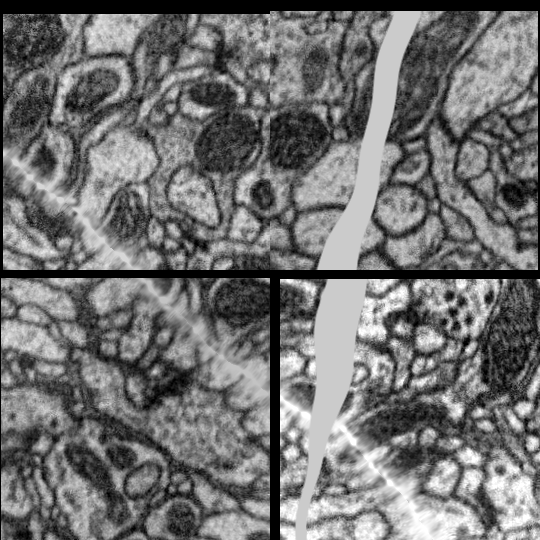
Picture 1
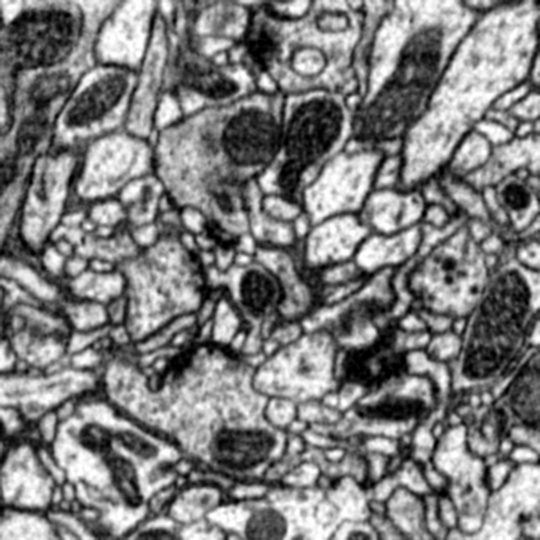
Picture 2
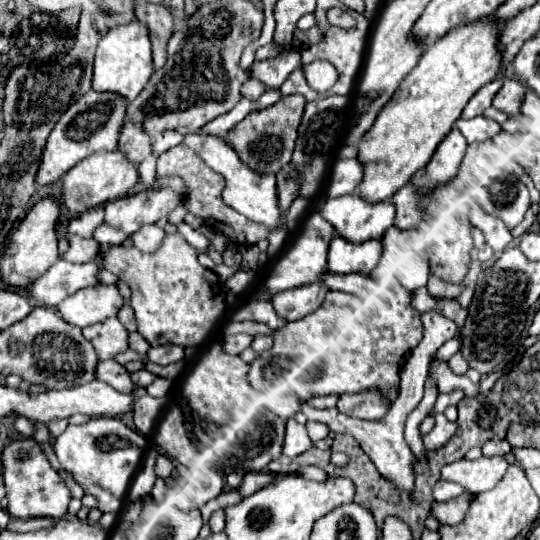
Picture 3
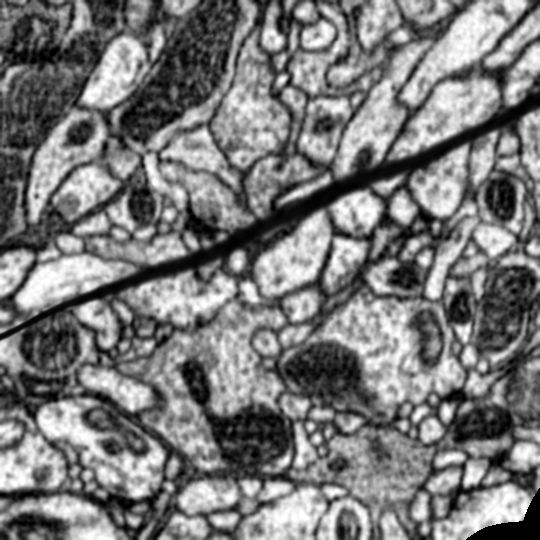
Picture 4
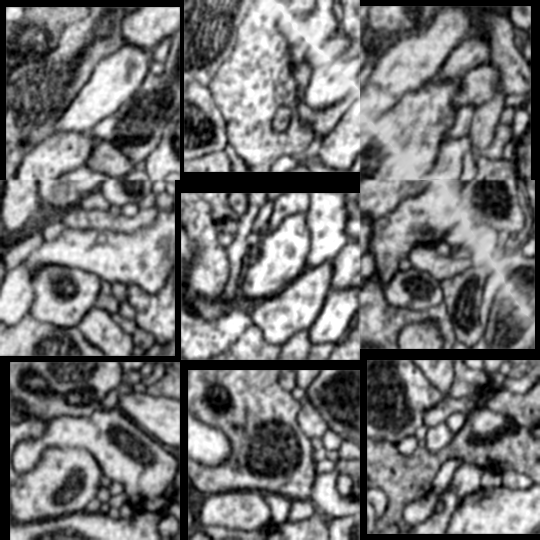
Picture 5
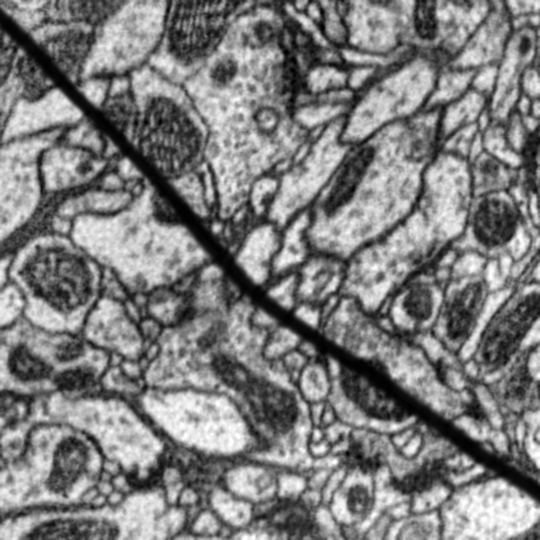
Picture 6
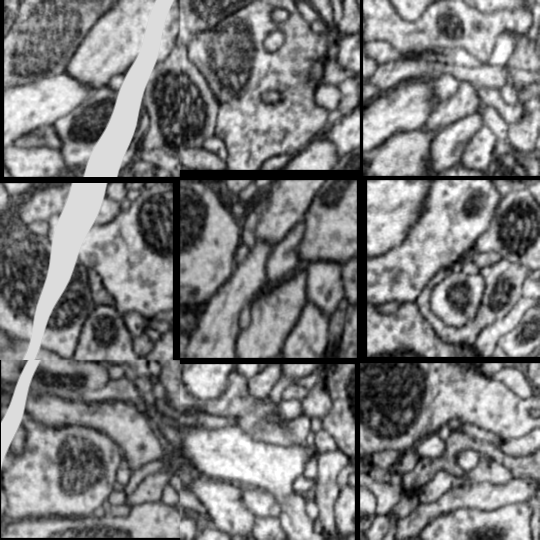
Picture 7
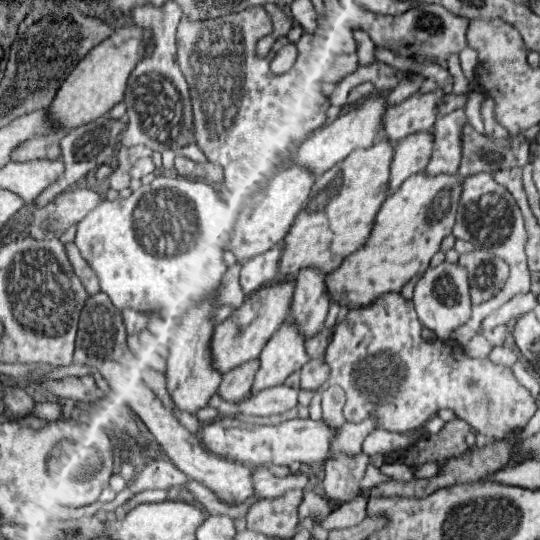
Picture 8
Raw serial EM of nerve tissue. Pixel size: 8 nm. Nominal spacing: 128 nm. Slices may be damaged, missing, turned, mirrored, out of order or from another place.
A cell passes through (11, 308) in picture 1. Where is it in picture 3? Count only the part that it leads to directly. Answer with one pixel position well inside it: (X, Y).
(44, 349)

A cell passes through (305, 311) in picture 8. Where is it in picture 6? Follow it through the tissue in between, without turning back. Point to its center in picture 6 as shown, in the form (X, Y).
(322, 277)

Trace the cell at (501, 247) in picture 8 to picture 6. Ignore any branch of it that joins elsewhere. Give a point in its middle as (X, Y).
(494, 225)

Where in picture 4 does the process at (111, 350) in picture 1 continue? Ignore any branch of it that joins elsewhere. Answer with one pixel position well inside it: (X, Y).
(125, 315)

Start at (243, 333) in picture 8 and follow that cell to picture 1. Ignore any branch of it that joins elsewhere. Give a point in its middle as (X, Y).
(319, 230)

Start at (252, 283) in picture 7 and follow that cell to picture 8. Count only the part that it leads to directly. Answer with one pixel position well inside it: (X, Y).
(192, 379)

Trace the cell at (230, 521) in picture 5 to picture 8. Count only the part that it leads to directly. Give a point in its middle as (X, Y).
(267, 487)

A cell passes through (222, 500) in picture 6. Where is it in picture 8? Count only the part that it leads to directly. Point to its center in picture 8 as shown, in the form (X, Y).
(101, 341)

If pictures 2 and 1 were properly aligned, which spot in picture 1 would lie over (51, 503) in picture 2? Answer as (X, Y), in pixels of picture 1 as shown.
(36, 513)

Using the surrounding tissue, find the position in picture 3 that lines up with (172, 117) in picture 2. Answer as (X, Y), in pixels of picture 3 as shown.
(182, 128)

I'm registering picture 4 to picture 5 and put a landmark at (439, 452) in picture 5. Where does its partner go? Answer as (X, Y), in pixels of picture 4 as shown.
(425, 448)

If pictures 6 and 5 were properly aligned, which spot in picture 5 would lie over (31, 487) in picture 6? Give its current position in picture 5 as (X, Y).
(41, 497)

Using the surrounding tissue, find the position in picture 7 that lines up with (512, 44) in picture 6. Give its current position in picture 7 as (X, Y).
(538, 41)

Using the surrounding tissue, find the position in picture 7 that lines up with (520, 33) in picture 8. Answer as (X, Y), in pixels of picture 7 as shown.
(538, 41)

